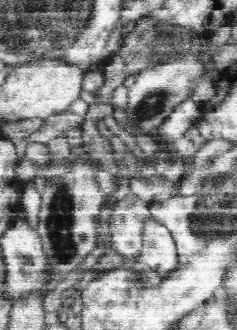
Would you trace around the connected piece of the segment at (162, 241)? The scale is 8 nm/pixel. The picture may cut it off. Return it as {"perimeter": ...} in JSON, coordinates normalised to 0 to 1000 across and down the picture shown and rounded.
{"perimeter":[[[624,661],[603,703],[608,752],[586,800],[612,818],[650,818],[667,842],[709,842],[759,800],[743,730],[688,673]]]}

